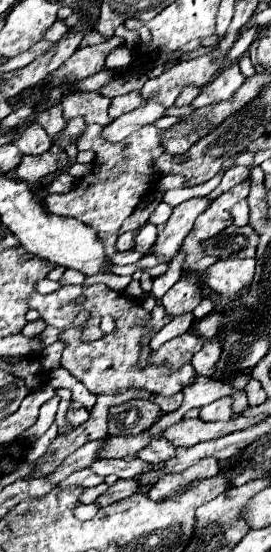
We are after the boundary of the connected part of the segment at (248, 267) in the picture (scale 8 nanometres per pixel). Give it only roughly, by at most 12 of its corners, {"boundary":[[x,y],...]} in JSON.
{"boundary":[[221,259],[205,285],[227,299],[253,281],[255,259]]}

